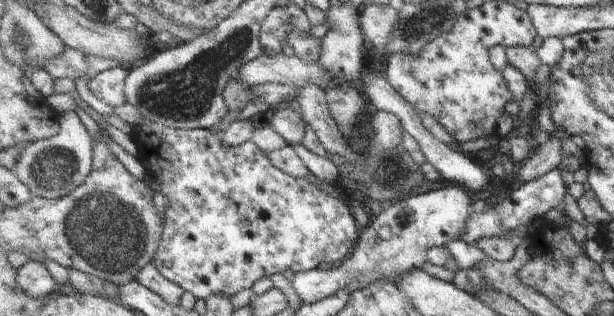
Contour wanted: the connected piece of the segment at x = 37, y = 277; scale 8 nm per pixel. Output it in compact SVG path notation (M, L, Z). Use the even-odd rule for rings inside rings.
M28 261L21 269L18 269L17 283L25 293L29 293L33 299L41 296L53 295L57 291L57 283L49 269L43 263Z

